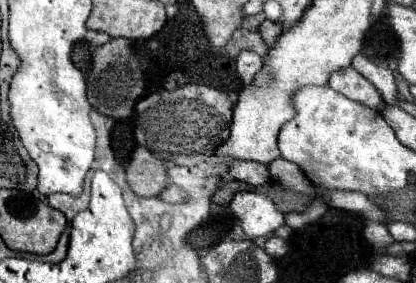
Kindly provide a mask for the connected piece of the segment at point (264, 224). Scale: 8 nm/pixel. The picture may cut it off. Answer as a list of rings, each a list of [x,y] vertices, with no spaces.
[[[239,192],[227,206],[229,214],[235,216],[249,238],[271,236],[279,226],[285,224],[283,214],[275,208],[275,204],[255,192]]]

